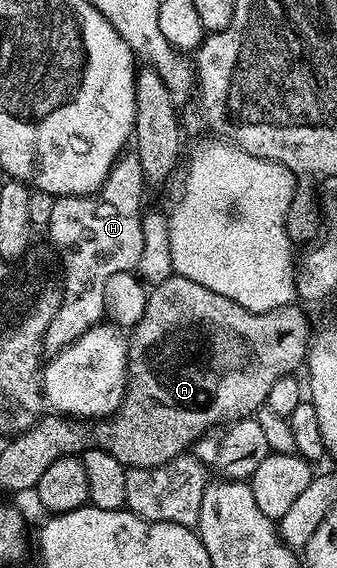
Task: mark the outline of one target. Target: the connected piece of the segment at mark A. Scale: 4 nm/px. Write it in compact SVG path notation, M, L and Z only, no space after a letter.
M175 274L170 278L166 278L166 282L151 285L150 291L147 293L144 317L134 327L134 331L131 333L133 336L130 336L128 343L128 386L124 393L124 400L120 403L120 409L111 417L110 423L112 425L109 426L108 433L104 436L103 447L111 452L114 458L121 460L128 468L162 466L176 456L185 455L191 449L188 447L211 424L220 424L223 420L228 420L227 422L242 420L251 417L260 408L265 407L270 389L274 387L274 382L278 382L278 378L283 376L293 375L297 371L295 368L299 364L301 367L305 363L308 354L308 343L312 340L314 324L308 321L307 314L299 306L301 307L299 303L293 302L284 304L280 308L272 308L268 312L251 312L230 298L226 298L222 294L214 294L214 290L210 290L206 286L198 286L198 282Z

